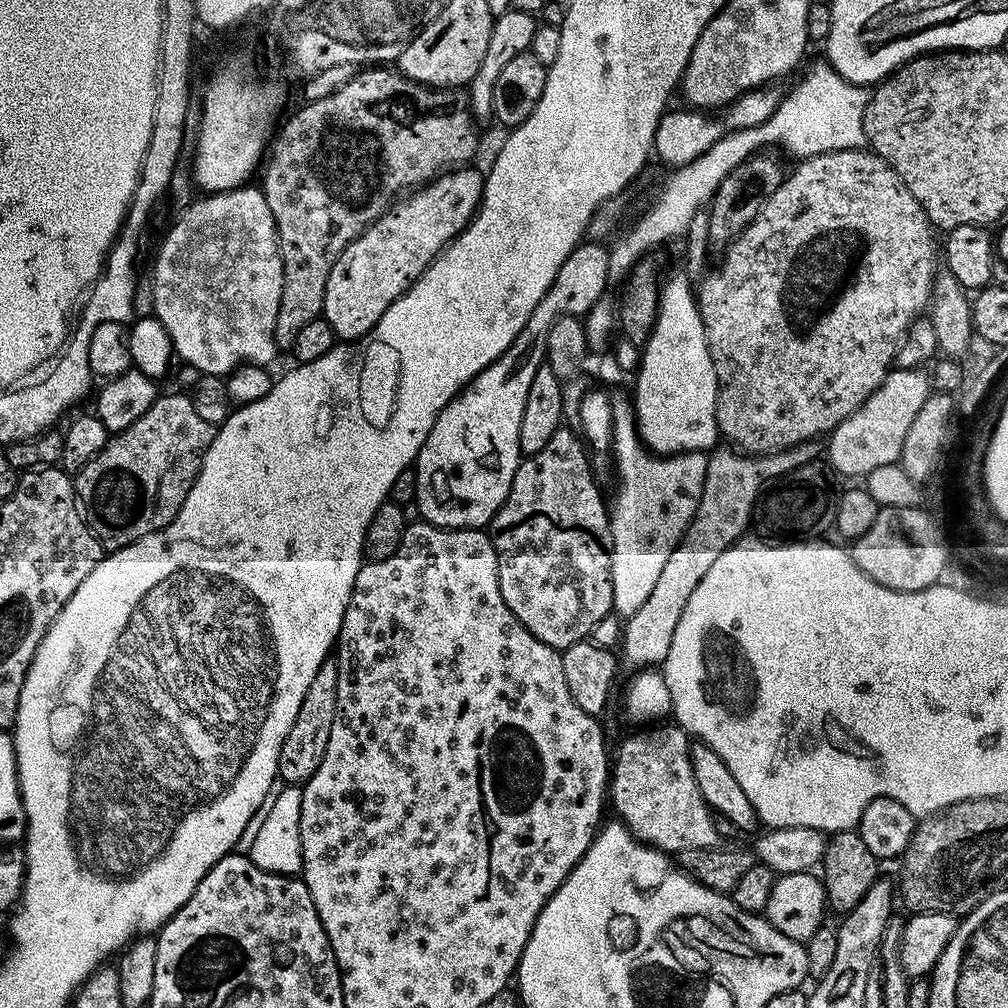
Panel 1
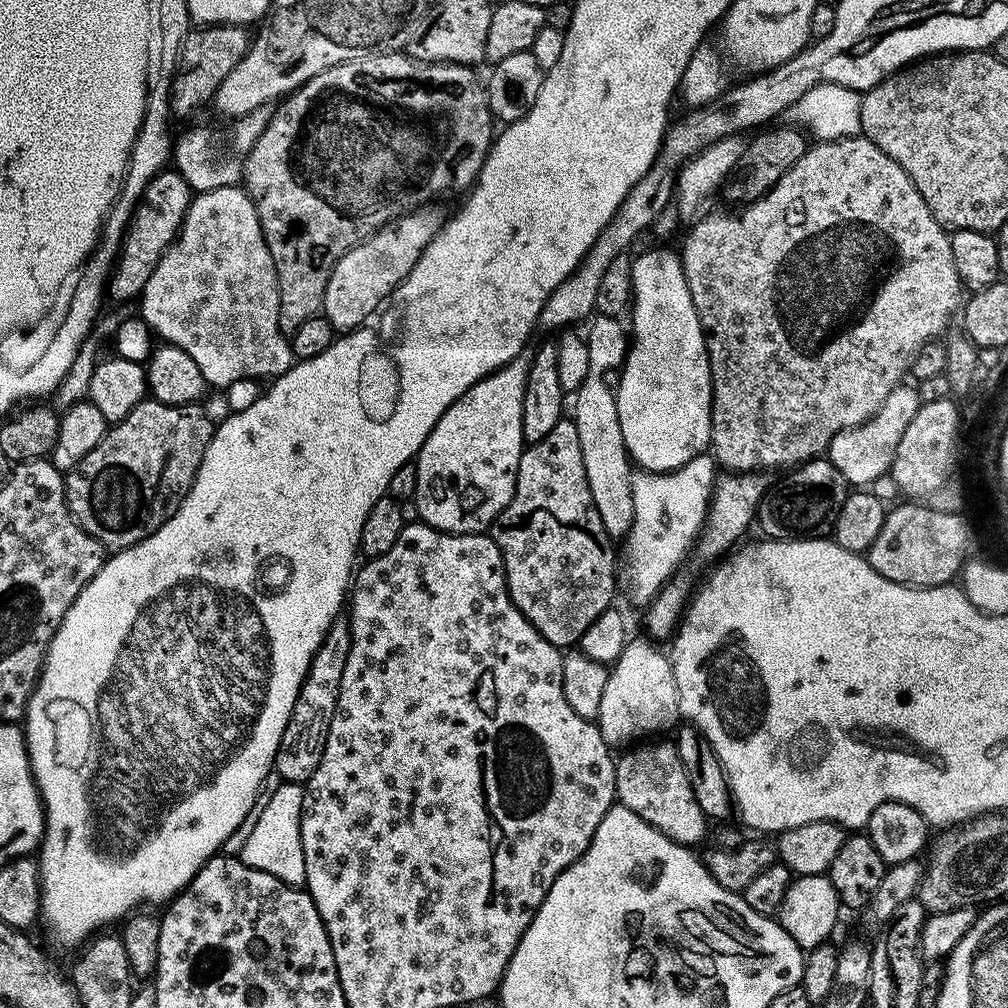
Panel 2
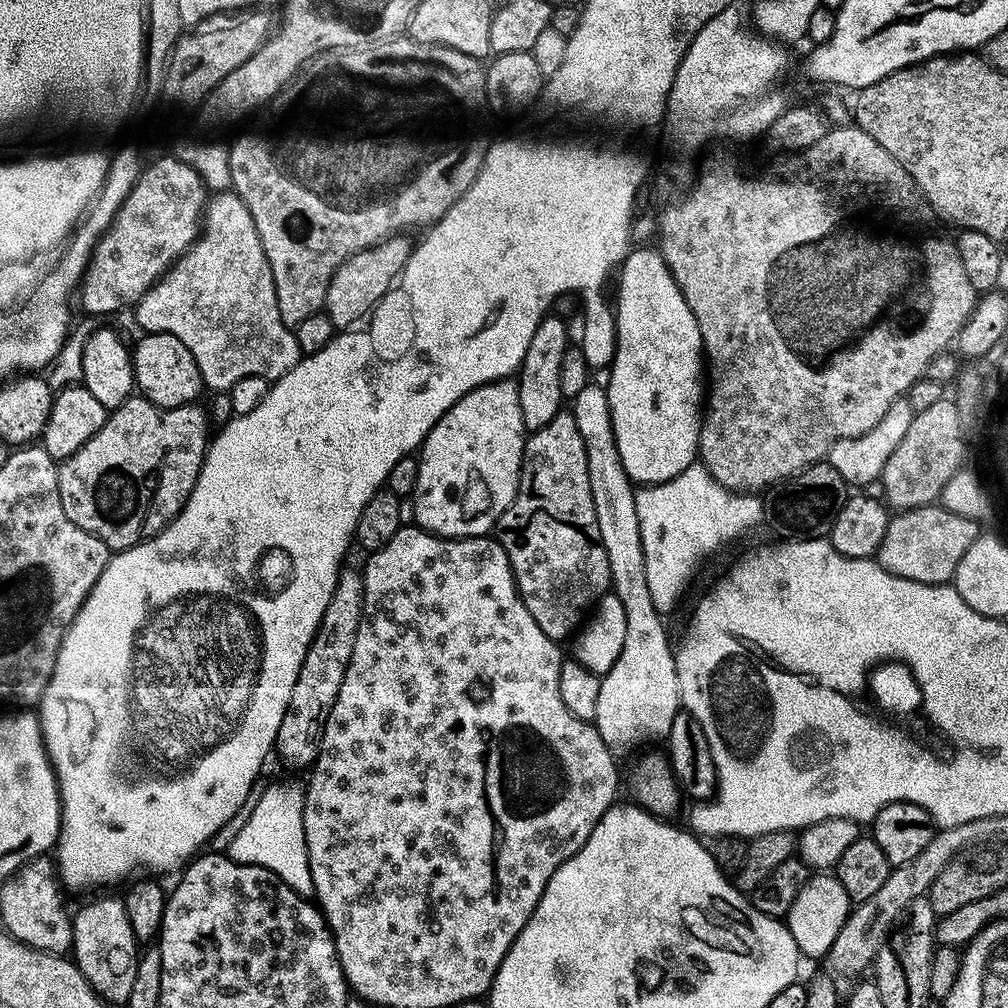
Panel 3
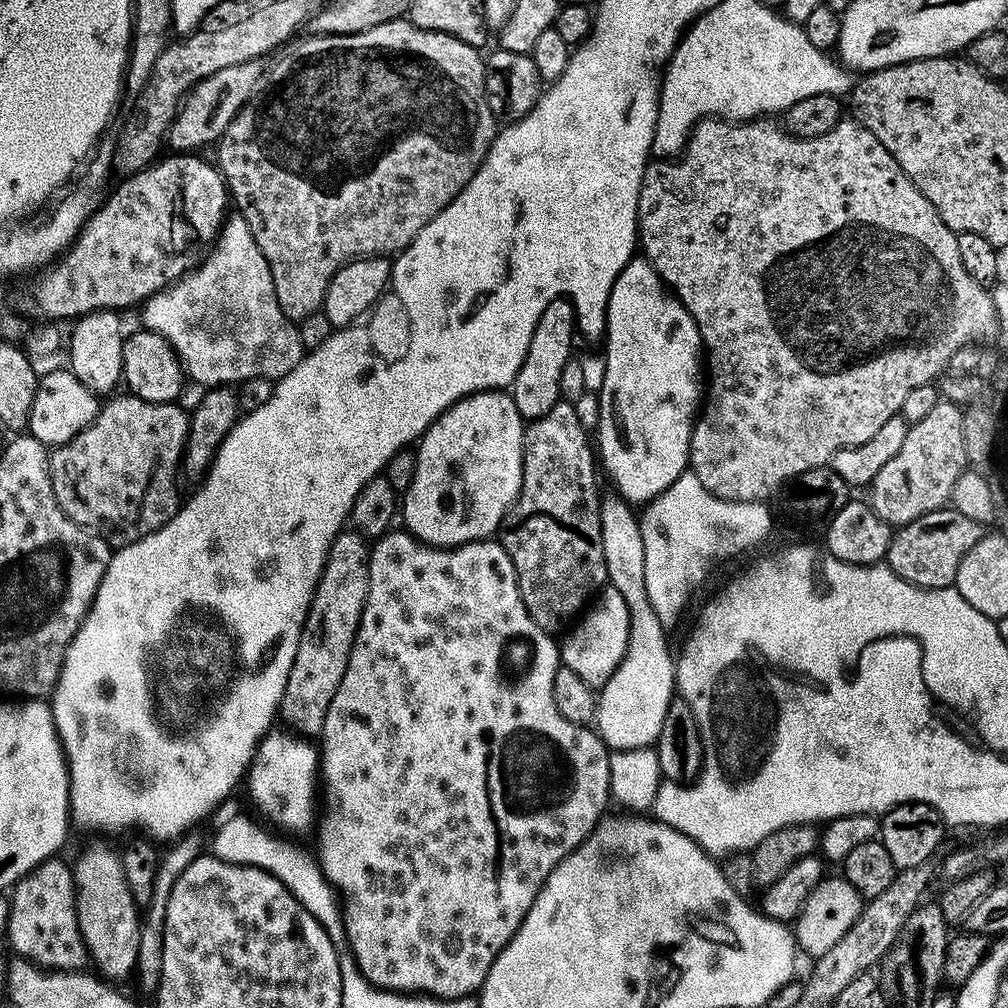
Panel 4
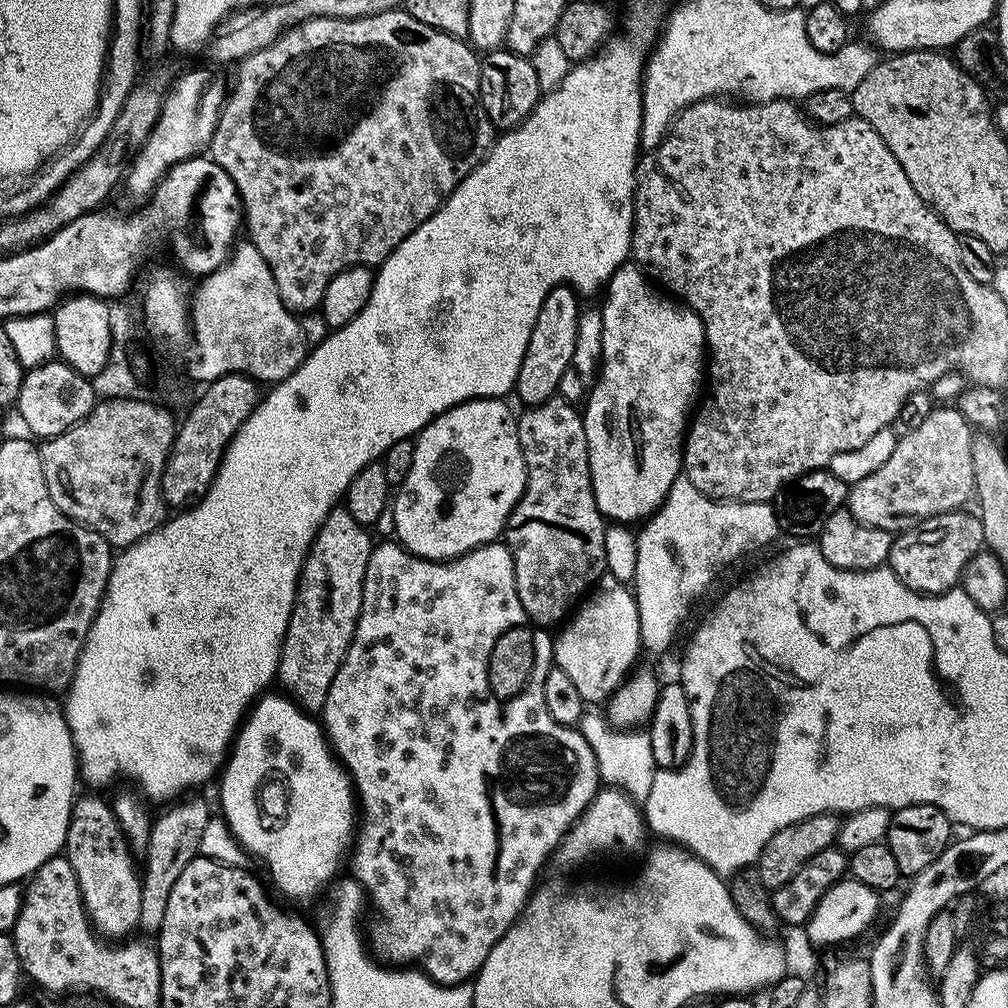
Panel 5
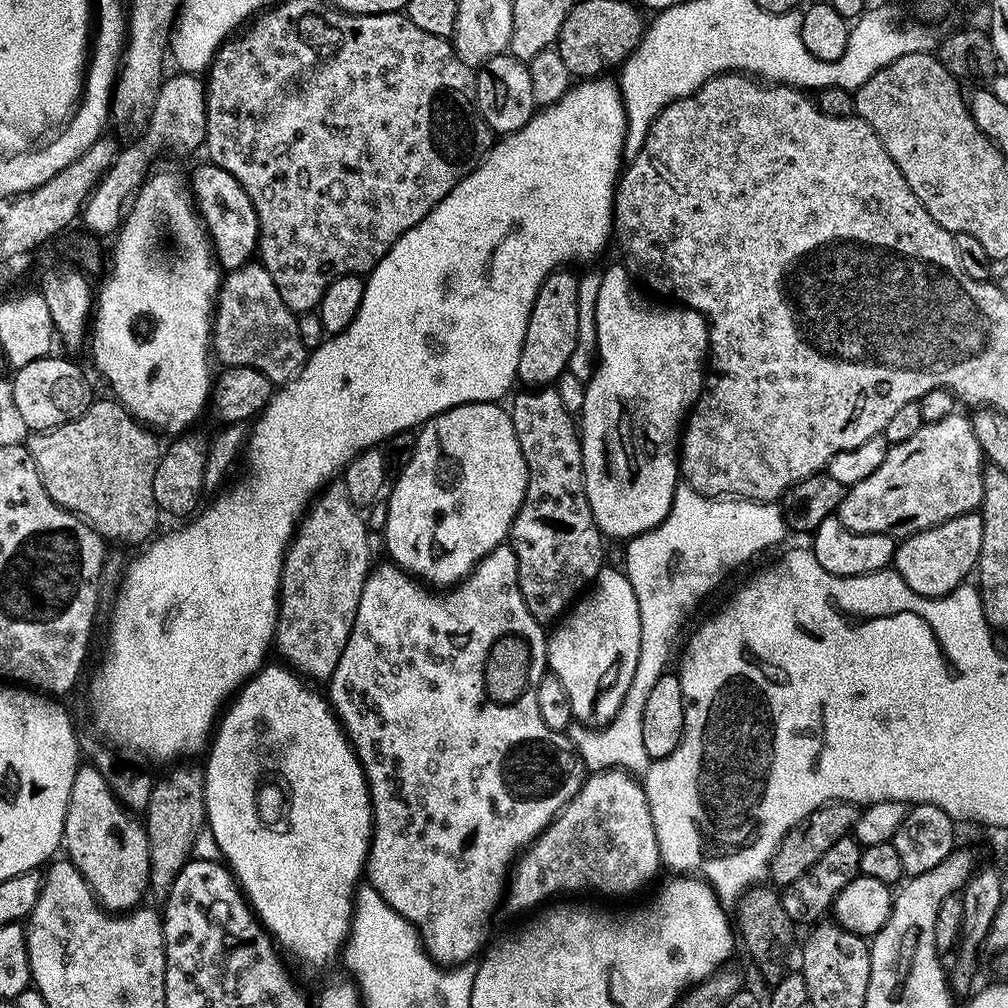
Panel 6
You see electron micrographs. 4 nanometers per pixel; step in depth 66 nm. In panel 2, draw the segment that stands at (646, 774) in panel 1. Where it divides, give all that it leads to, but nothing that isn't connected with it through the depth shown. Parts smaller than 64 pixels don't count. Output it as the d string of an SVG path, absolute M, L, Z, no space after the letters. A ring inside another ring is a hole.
M675 743L644 744L616 760L616 799L674 842L696 846L710 824L694 798Z

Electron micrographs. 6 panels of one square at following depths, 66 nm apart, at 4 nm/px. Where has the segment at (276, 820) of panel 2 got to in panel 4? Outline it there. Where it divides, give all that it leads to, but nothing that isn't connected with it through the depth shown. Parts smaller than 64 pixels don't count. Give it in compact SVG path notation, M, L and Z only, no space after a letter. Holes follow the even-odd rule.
M236 816L233 820L228 820L216 832L216 837L210 840L210 852L213 856L231 864L253 864L256 868L266 870L274 878L278 878L318 918L320 925L330 934L330 938L337 946L345 943L344 938L344 918L342 915L342 904L338 899L338 893L332 884L325 879L320 870L319 863L309 851L303 852L296 844L287 844L284 840L279 840L276 836L271 836L267 832L267 827L259 828L252 820L243 820Z

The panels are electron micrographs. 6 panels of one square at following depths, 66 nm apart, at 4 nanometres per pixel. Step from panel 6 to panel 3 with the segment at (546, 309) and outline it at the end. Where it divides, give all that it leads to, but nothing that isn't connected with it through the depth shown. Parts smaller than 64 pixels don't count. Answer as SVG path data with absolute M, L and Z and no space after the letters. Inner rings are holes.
M549 314L538 322L534 338L530 338L530 346L526 346L526 358L522 358L515 377L518 402L522 406L522 422L529 433L546 426L546 422L550 422L550 418L562 410L563 404L560 403L565 403L566 398L558 382L558 373L562 370L562 358L568 347L568 324L562 317Z

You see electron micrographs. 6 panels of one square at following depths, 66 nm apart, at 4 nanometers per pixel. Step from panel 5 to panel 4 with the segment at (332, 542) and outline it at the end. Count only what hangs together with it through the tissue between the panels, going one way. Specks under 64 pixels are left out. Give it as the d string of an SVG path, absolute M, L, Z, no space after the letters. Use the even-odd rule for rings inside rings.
M341 530L330 546L320 580L316 583L316 589L298 638L298 650L294 654L294 664L290 666L290 674L286 678L286 690L278 709L279 719L281 721L284 719L289 724L285 725L301 738L319 737L320 732L326 726L326 710L330 710L330 702L334 702L334 694L338 691L339 684L342 683L342 674L346 674L346 662L350 662L350 650L358 634L362 610L366 606L369 551L369 541L359 532Z

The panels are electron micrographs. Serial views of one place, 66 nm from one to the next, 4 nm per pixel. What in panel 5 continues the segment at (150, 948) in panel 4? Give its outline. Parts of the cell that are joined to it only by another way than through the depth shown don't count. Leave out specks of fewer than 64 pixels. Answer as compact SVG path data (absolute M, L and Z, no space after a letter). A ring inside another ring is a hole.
M196 796L193 800L180 798L169 803L168 808L159 817L153 819L150 830L148 850L142 862L142 911L138 914L140 919L139 931L159 933L162 918L166 918L166 902L170 899L170 890L174 890L174 882L182 875L182 870L190 866L190 862L200 855L202 834L206 831L206 822L210 819L208 804L202 797Z

